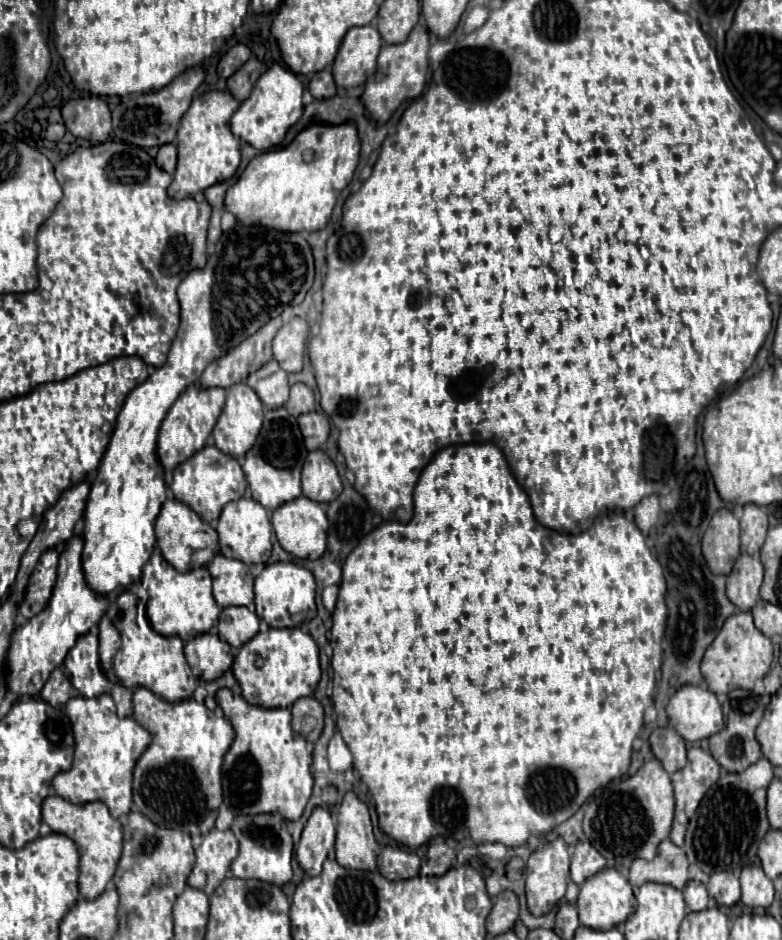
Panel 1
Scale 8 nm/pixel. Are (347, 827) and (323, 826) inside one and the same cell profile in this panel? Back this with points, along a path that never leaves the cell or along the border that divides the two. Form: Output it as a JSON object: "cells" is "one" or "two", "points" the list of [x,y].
{"cells":"two","points":[[333,852],[335,849],[335,839],[337,832],[335,816]]}

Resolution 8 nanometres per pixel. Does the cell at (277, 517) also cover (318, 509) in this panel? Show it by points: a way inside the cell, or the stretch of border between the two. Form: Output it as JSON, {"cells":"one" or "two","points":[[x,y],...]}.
{"cells":"one","points":[[287,510]]}

